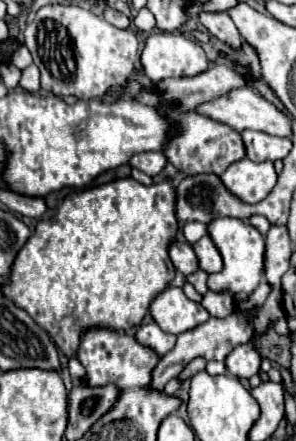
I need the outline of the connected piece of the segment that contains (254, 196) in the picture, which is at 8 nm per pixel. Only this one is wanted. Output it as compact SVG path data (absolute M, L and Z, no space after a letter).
M242 159L232 163L220 179L224 185L238 195L238 199L246 203L260 203L276 185L276 171L272 163L254 163L250 159Z

